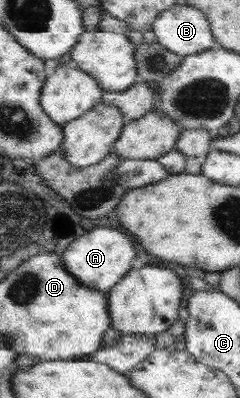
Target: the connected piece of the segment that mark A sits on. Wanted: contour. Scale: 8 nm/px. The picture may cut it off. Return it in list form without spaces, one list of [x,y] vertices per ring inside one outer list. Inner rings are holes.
[[[113,228],[93,229],[70,244],[61,255],[67,270],[86,286],[109,293],[123,277],[136,267],[137,241],[128,232]]]

